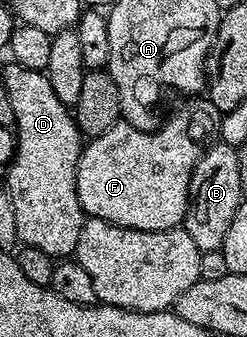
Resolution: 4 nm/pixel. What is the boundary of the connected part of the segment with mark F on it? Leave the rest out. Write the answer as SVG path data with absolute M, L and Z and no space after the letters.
M208 98L182 100L185 101L174 110L173 117L155 132L139 130L122 118L111 130L103 130L103 134L92 137L82 147L77 167L77 197L86 217L148 232L184 225L193 171L202 152L218 135L223 114Z

